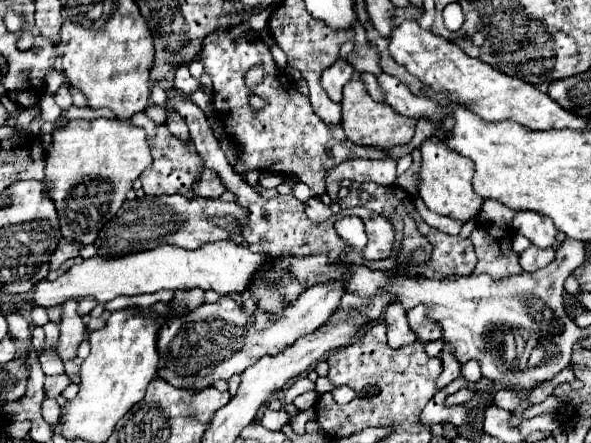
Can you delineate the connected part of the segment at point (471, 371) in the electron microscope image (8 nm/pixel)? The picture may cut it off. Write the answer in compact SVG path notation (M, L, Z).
M468 361L468 363L464 363L464 365L462 365L462 377L464 377L468 383L476 383L476 381L480 381L482 375L480 375L480 367L478 367L478 363L476 363L476 361Z

